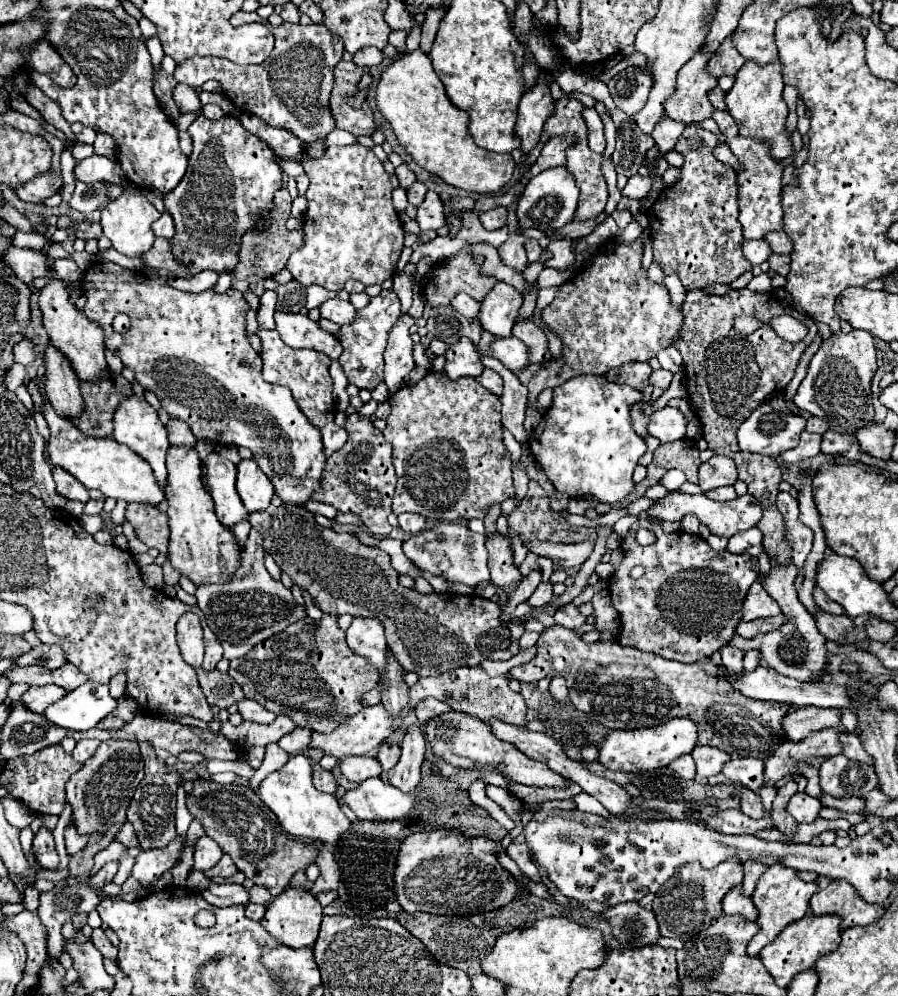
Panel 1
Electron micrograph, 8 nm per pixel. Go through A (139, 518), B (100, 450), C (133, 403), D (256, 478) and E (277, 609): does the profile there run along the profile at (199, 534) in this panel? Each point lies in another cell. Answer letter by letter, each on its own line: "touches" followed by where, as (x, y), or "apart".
A: touches (169, 530)
B: touches (164, 496)
C: touches (166, 466)
D: apart
E: touches (231, 575)

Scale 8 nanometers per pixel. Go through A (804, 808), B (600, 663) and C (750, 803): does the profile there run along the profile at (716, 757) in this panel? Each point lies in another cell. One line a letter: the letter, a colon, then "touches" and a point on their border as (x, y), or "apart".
A: apart
B: touches (717, 748)
C: apart

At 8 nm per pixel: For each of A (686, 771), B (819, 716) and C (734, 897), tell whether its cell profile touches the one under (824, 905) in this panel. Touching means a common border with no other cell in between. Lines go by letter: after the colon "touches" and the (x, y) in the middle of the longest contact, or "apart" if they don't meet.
A: apart
B: apart
C: apart

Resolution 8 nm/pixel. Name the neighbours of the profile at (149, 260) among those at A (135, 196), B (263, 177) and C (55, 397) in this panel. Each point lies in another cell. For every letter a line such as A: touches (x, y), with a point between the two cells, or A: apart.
A: touches (149, 247)
B: touches (176, 259)
C: apart

